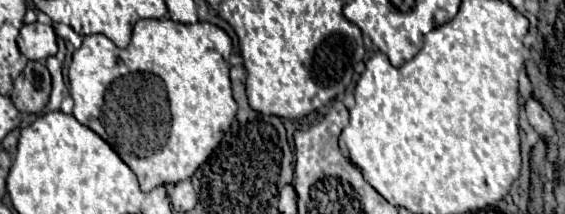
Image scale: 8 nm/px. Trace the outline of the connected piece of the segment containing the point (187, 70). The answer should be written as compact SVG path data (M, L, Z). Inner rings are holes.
M171 18L139 20L133 26L133 36L125 50L115 48L103 34L83 36L83 44L75 50L69 66L71 98L75 100L73 116L111 144L121 160L137 174L143 192L187 180L219 146L235 118L237 104L229 80L231 50L233 42L223 28L211 22L181 24Z

